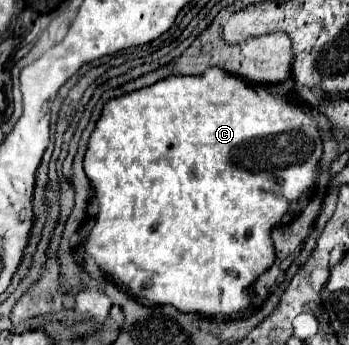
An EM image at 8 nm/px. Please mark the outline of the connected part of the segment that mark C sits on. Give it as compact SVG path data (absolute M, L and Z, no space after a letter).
M211 67L207 69L207 73L199 75L199 77L167 77L163 81L157 81L153 85L149 85L147 89L139 89L139 91L133 91L133 93L125 93L121 97L115 97L115 99L109 99L101 111L101 117L99 121L95 123L95 129L89 137L89 143L87 143L87 151L85 151L85 157L83 157L83 169L85 169L85 175L89 177L91 181L91 191L93 191L93 197L97 201L97 215L95 215L95 225L91 227L87 239L85 239L85 255L87 257L93 257L95 265L99 267L99 271L107 277L111 277L117 285L121 285L125 291L129 291L129 295L133 295L135 299L139 301L145 301L145 303L151 303L151 305L173 305L177 311L181 313L201 313L201 315L233 315L233 313L239 313L243 309L249 307L249 287L255 283L255 279L265 273L273 261L275 261L275 249L273 249L273 241L271 241L271 227L277 225L283 215L287 213L289 209L289 203L291 201L297 201L305 191L309 191L315 183L315 177L317 177L317 163L319 163L319 157L321 157L321 137L319 137L319 131L317 131L317 125L311 121L311 115L309 115L309 107L303 105L303 103L297 103L295 99L291 97L285 97L285 95L279 95L279 97L273 97L267 93L267 87L265 85L249 85L247 81L239 79L239 77L233 77L233 75L227 75L225 71L219 71L217 67Z

